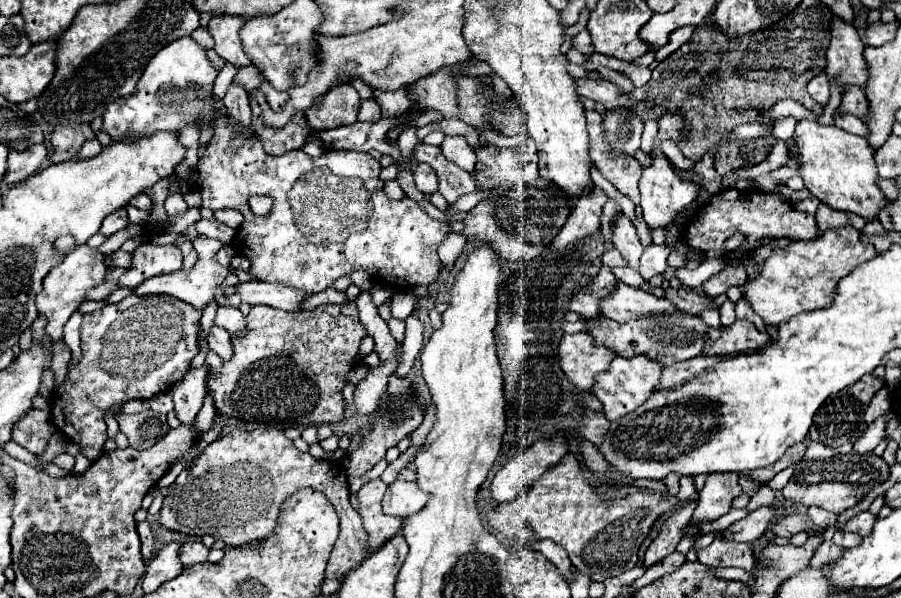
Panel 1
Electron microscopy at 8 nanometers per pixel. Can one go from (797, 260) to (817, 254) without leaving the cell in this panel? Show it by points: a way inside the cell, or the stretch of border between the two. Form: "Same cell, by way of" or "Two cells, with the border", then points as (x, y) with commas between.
Same cell, by way of (810, 265)

